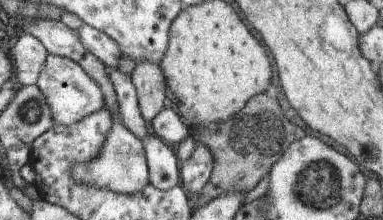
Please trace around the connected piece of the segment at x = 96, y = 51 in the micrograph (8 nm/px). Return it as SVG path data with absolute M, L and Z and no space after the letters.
M89 24L83 25L77 31L80 33L83 45L93 55L96 55L107 66L119 67L122 49L112 37L109 37L104 31L91 27Z

